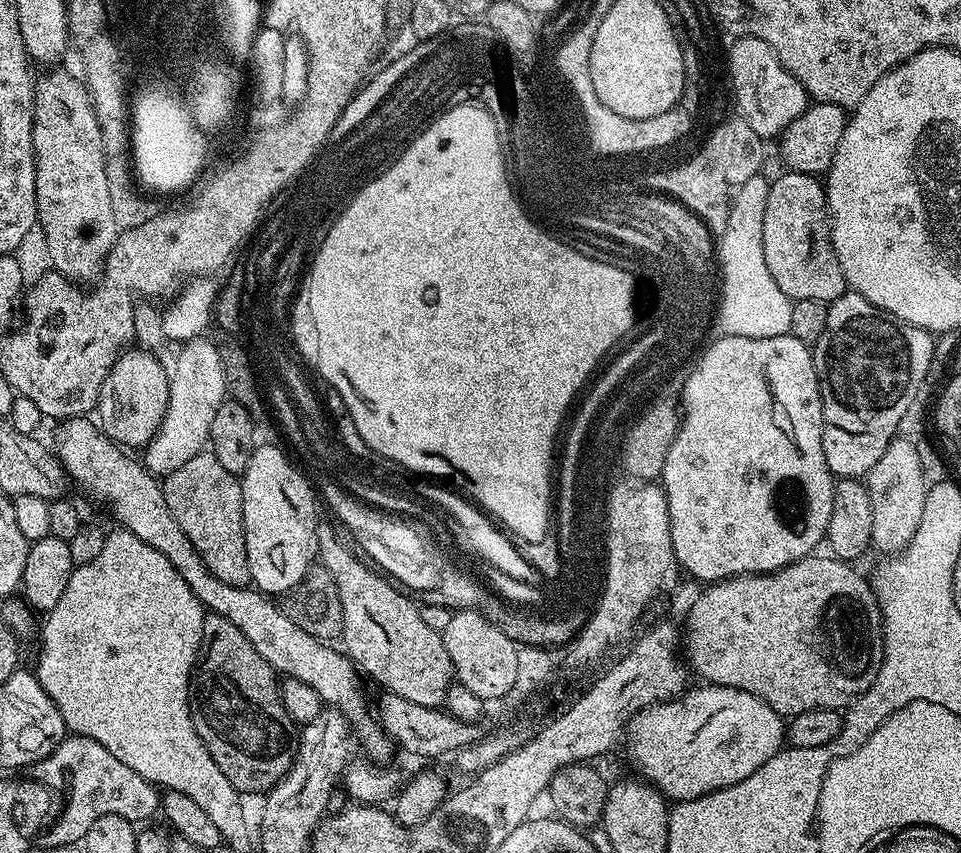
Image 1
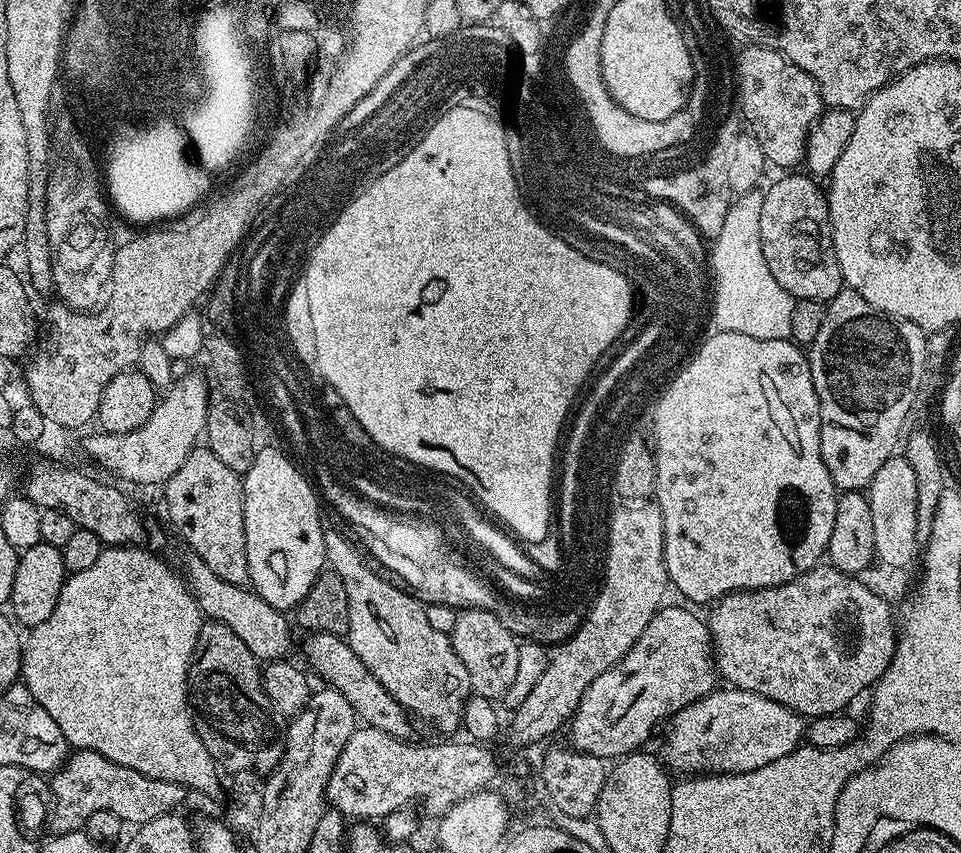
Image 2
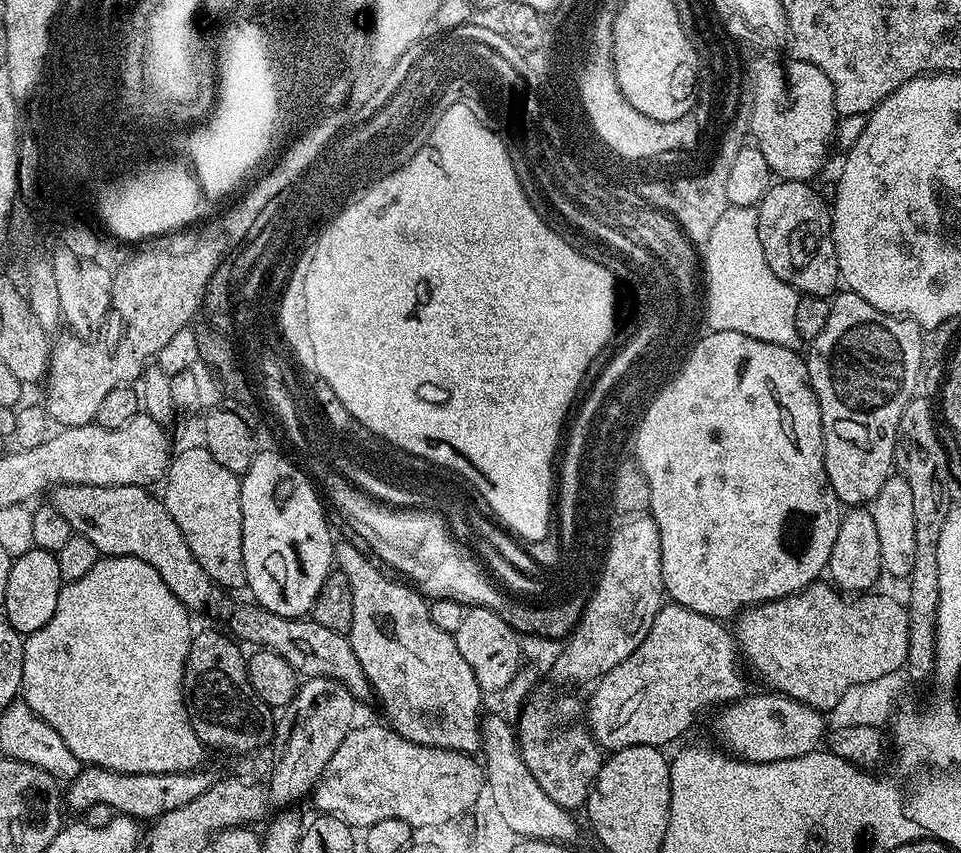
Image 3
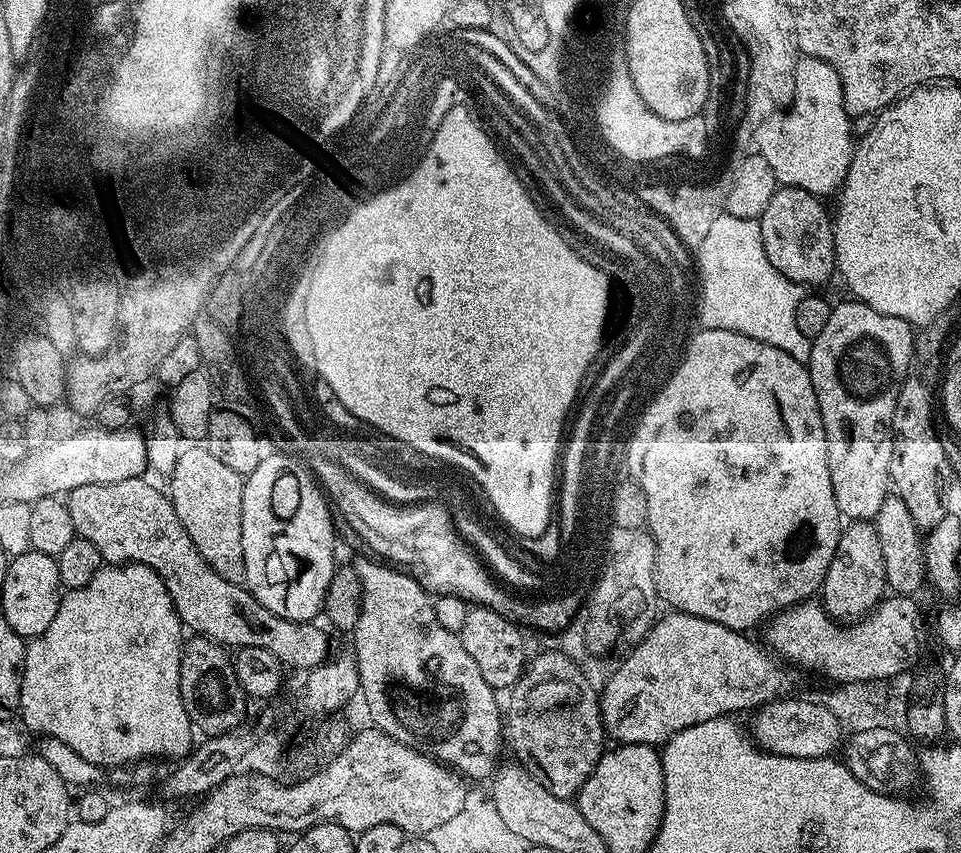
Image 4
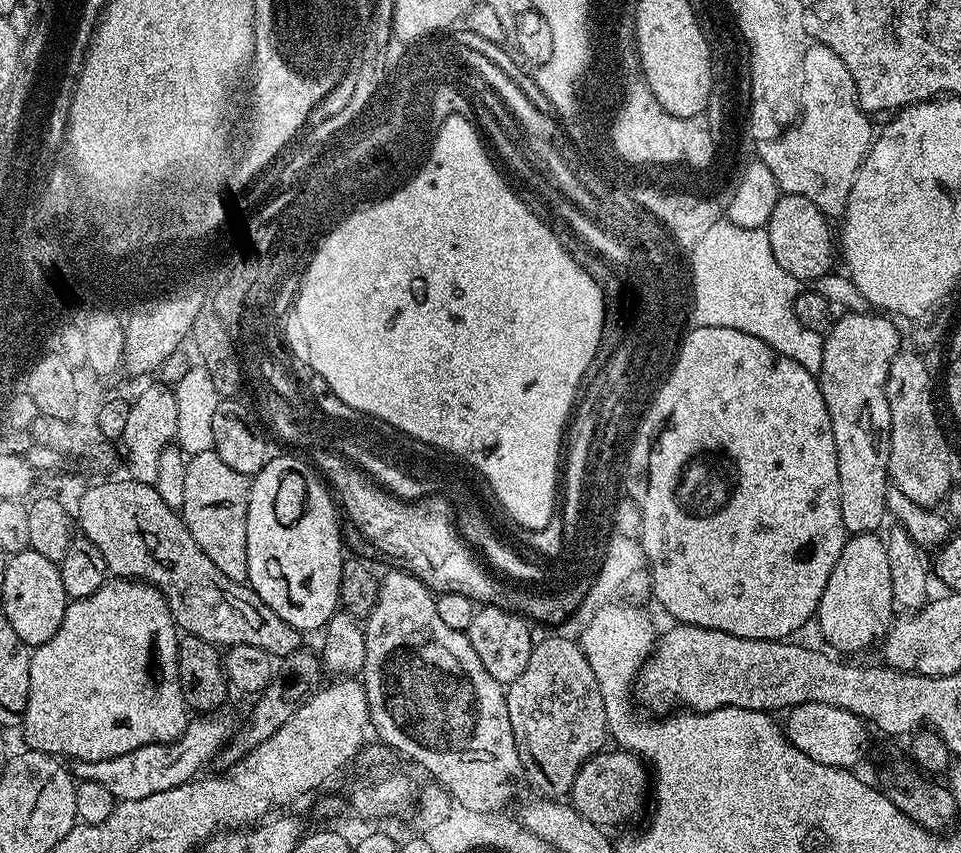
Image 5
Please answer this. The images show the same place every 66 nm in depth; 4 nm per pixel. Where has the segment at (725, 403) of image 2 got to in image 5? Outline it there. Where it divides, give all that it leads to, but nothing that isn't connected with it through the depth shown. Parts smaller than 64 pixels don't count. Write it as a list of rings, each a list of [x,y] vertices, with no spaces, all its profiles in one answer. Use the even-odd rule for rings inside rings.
[[[706,326],[705,329],[693,327],[684,336],[688,342],[688,348],[680,356],[678,367],[672,380],[668,380],[668,388],[660,392],[661,401],[658,408],[652,408],[652,416],[648,416],[648,424],[658,425],[657,432],[653,434],[651,451],[649,456],[652,462],[652,488],[648,488],[648,512],[640,512],[638,519],[638,541],[644,556],[648,561],[648,572],[651,580],[651,599],[656,599],[666,611],[673,617],[673,621],[681,624],[693,624],[694,626],[706,626],[710,630],[722,630],[726,634],[738,634],[738,638],[754,638],[755,640],[782,640],[787,641],[807,620],[811,621],[816,614],[816,607],[822,598],[822,590],[826,590],[826,581],[830,578],[830,570],[834,570],[834,562],[838,562],[838,554],[842,554],[842,546],[846,539],[844,523],[842,522],[842,506],[838,494],[838,458],[834,446],[834,430],[830,426],[830,414],[826,410],[826,402],[822,398],[819,379],[813,373],[808,372],[798,362],[786,358],[778,350],[774,350],[762,338],[754,338],[754,334],[742,330],[730,330],[722,326]]]

